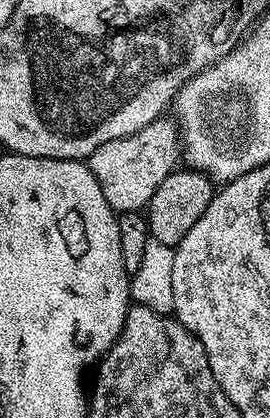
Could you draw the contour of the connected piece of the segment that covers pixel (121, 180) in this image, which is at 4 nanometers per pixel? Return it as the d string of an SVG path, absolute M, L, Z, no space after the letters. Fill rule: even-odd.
M164 116L157 118L148 124L148 128L140 128L140 132L132 136L100 144L100 148L90 154L88 165L92 176L96 176L100 192L104 192L104 200L108 200L108 204L118 214L133 210L145 211L164 176L171 174L179 165L180 135L177 125L167 120Z

